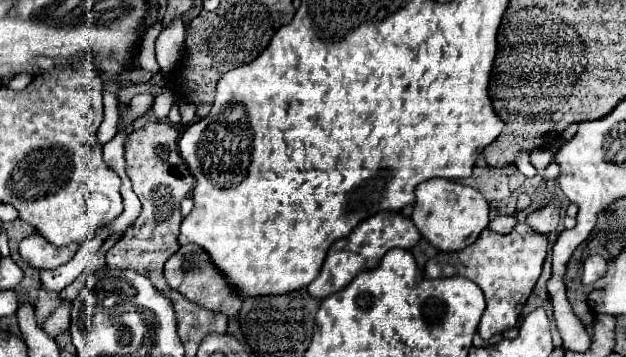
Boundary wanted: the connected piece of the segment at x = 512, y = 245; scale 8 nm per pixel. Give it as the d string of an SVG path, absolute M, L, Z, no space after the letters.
M519 222L509 234L497 234L485 228L481 236L467 248L451 254L437 254L425 266L425 274L429 278L465 276L475 284L479 284L487 300L487 312L483 312L483 318L479 322L479 334L483 340L489 340L493 334L513 328L517 324L521 308L527 302L541 274L545 256L547 256L547 238L543 234L533 232L529 226L525 226L525 222Z

